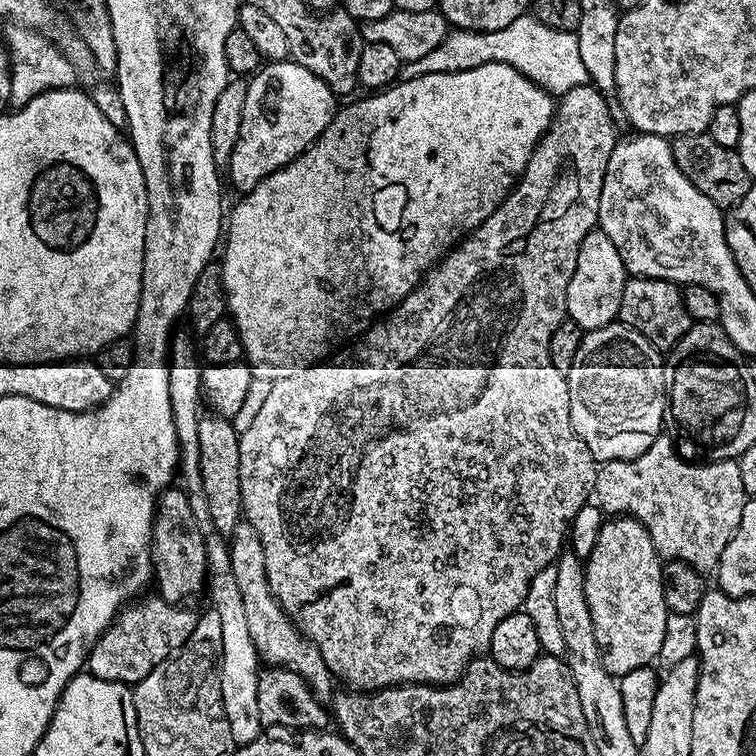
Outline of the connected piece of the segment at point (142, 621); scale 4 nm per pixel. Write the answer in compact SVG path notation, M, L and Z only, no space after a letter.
M159 598L143 600L136 602L141 604L125 607L96 643L89 647L86 668L91 675L134 686L146 678L154 666L166 662L166 658L170 658L188 641L190 634L194 634L197 613L187 612L184 606L167 604Z

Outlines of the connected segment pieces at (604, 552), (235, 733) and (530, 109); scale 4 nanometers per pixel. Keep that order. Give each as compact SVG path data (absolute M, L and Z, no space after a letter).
M608 518L597 534L594 550L584 566L586 602L590 602L590 618L594 618L594 638L598 638L600 657L611 676L630 674L630 670L649 667L657 659L665 637L669 614L663 598L662 557L656 551L650 534L631 518Z
M214 530L205 531L204 545L208 551L206 594L216 603L213 604L214 611L222 621L220 685L222 686L222 702L226 710L226 722L230 722L233 745L250 744L262 734L262 725L258 718L258 678L262 671L262 661L260 655L256 653L254 638L250 638L242 594L238 591L238 581L234 579L230 566L229 545Z
M504 64L475 66L460 73L426 74L412 81L400 80L375 94L365 96L368 96L365 100L356 100L345 108L343 105L333 115L326 130L322 130L320 137L297 160L291 160L284 168L279 168L274 174L258 182L252 192L243 193L239 197L240 201L233 208L231 205L227 213L226 239L222 244L222 287L230 319L240 331L245 357L253 365L269 364L272 368L287 369L301 362L305 365L315 364L323 361L335 344L344 344L352 339L355 341L367 332L377 320L411 294L412 289L423 280L424 273L453 245L473 232L483 220L490 218L490 214L494 214L497 206L512 191L514 182L524 173L528 159L536 149L536 143L554 119L553 97L517 69Z

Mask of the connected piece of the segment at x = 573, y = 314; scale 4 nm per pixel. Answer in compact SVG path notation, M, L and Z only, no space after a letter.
M599 230L586 234L578 250L574 278L570 278L568 287L568 316L582 330L604 328L613 323L620 315L625 279L624 263L618 250L614 250L614 242Z

